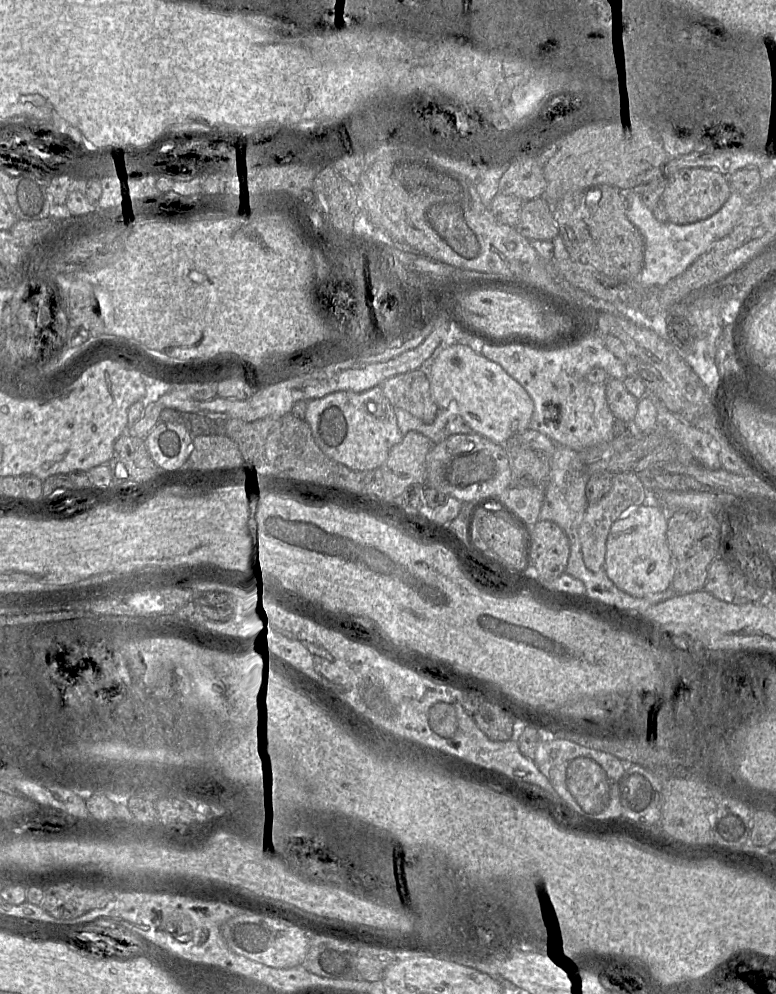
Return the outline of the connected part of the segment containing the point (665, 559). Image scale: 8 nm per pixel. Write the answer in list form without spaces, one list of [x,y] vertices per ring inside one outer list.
[[[655,502],[642,504],[616,520],[606,540],[605,570],[608,578],[633,597],[644,597],[668,589],[675,568],[666,533],[666,514]]]

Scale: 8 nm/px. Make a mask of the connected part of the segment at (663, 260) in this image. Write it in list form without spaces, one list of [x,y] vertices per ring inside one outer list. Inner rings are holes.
[[[732,191],[723,206],[712,216],[690,224],[660,222],[634,192],[626,193],[626,215],[639,230],[645,241],[644,265],[640,273],[630,280],[642,289],[661,287],[685,271],[715,241],[728,235],[741,218],[748,200],[737,191]]]

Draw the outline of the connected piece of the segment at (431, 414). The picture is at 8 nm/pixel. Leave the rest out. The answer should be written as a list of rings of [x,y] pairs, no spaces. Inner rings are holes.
[[[425,368],[392,376],[380,386],[393,407],[405,410],[426,423],[434,421],[439,407],[432,399]]]

